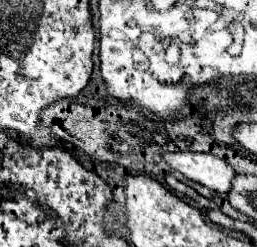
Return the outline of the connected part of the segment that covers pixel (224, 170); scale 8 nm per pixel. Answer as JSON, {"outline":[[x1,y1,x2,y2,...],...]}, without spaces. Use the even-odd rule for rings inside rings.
{"outline":[[173,152,165,154,167,164,181,172,185,178,215,190,215,192,229,192,235,170,221,158,211,156,211,154,201,154,201,152]]}

